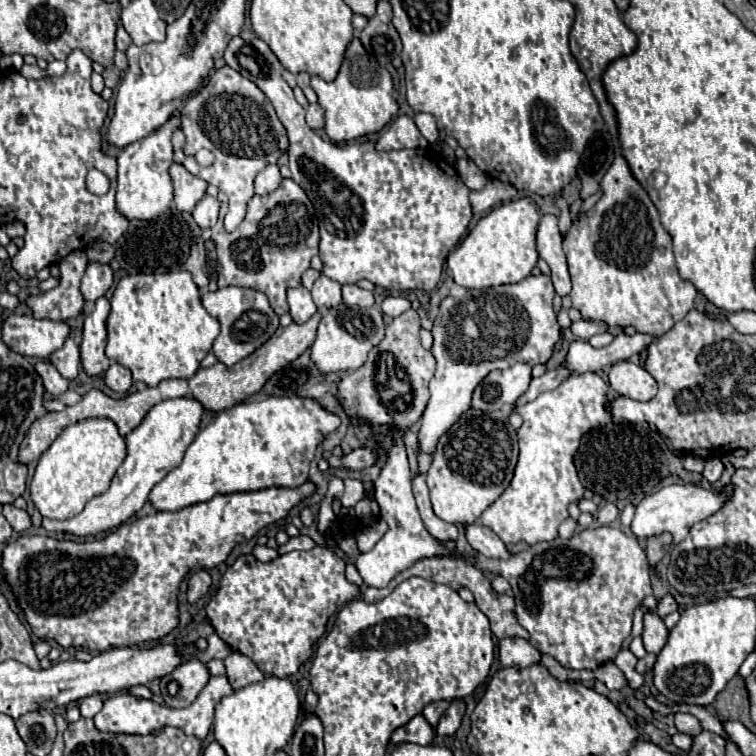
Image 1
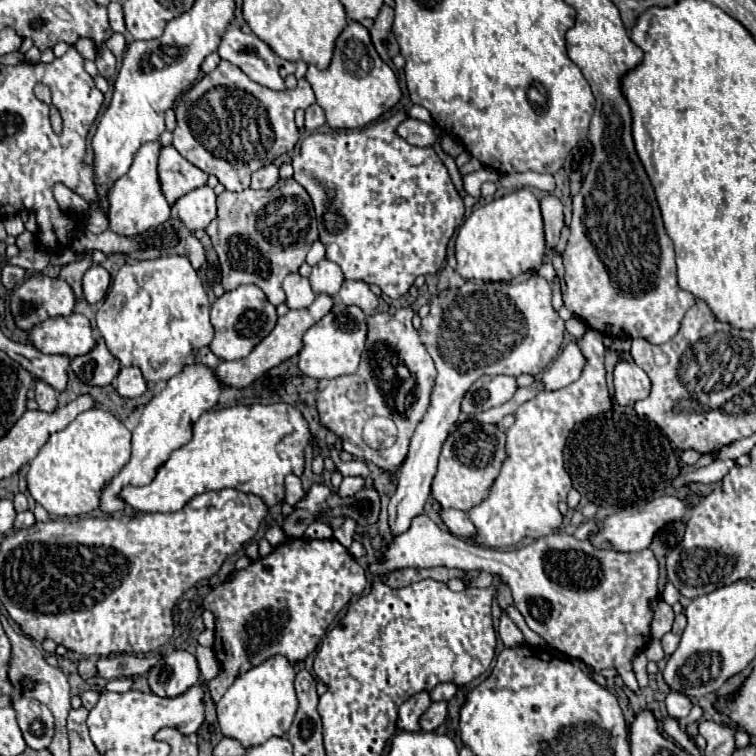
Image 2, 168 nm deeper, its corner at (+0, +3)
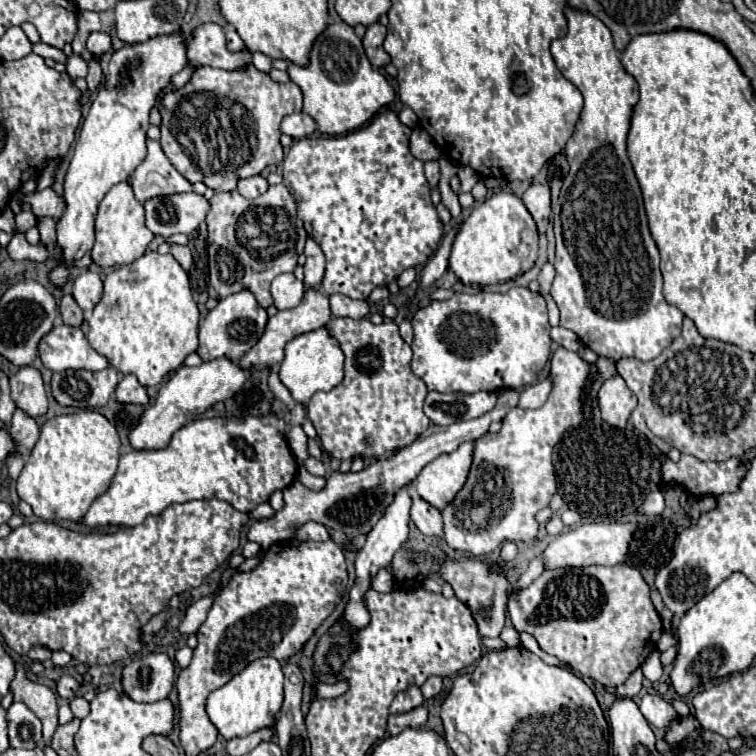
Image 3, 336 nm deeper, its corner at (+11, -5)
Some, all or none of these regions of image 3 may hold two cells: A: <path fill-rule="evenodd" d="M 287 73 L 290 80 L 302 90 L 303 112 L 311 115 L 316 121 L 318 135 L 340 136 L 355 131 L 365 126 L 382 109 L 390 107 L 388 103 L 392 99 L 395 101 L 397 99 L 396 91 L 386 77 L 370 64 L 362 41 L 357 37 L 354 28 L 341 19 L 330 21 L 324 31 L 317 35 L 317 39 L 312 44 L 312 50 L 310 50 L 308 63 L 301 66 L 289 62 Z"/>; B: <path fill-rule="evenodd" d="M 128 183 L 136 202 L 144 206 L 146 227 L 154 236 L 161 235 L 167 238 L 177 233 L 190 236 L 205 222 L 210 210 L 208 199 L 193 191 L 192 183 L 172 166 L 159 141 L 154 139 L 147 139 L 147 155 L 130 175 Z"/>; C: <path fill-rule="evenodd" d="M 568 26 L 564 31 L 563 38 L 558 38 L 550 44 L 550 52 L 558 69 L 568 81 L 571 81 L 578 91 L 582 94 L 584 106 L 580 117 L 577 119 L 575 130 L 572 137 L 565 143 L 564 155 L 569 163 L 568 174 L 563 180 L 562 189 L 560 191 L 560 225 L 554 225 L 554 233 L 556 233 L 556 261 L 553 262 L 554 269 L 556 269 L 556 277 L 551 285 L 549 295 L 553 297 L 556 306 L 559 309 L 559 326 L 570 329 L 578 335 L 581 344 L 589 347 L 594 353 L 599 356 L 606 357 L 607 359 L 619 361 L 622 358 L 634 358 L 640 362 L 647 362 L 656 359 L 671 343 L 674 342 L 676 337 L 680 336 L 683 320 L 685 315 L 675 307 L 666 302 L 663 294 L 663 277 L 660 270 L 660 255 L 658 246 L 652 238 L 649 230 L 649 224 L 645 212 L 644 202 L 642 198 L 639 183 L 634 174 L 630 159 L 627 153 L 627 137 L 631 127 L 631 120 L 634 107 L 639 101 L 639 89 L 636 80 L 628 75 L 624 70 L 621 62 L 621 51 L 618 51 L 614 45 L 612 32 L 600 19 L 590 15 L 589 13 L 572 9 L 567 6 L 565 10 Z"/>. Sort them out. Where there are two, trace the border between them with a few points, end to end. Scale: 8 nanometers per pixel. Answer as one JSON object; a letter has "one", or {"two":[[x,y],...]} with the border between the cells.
{"A":"one","B":{"two":[[192,190],[152,196],[143,204]]},"C":"one"}

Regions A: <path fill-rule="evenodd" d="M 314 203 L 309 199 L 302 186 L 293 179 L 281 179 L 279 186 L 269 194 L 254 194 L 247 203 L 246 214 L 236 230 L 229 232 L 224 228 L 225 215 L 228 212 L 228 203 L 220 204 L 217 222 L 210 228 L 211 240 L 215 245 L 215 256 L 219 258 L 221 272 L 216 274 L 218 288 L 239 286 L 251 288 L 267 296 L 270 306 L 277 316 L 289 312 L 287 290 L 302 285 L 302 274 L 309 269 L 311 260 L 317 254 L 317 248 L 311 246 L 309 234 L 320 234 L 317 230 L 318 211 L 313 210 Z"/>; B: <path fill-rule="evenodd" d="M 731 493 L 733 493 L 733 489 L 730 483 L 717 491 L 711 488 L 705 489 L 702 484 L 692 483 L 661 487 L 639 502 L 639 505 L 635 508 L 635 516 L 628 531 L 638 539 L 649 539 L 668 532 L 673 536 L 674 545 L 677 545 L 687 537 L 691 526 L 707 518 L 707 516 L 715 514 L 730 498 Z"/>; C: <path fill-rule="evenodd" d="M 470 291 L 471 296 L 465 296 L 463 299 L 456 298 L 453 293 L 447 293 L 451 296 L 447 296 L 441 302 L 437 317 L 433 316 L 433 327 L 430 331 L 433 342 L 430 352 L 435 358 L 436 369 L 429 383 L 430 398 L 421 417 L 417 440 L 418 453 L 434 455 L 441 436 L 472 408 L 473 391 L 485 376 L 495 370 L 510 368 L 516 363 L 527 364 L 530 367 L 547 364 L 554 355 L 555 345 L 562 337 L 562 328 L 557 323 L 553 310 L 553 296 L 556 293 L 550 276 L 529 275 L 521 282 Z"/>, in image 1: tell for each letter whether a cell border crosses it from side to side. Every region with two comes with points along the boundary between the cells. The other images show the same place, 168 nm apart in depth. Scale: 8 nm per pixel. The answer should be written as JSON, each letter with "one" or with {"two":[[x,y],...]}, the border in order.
{"A":"one","B":"one","C":"one"}

